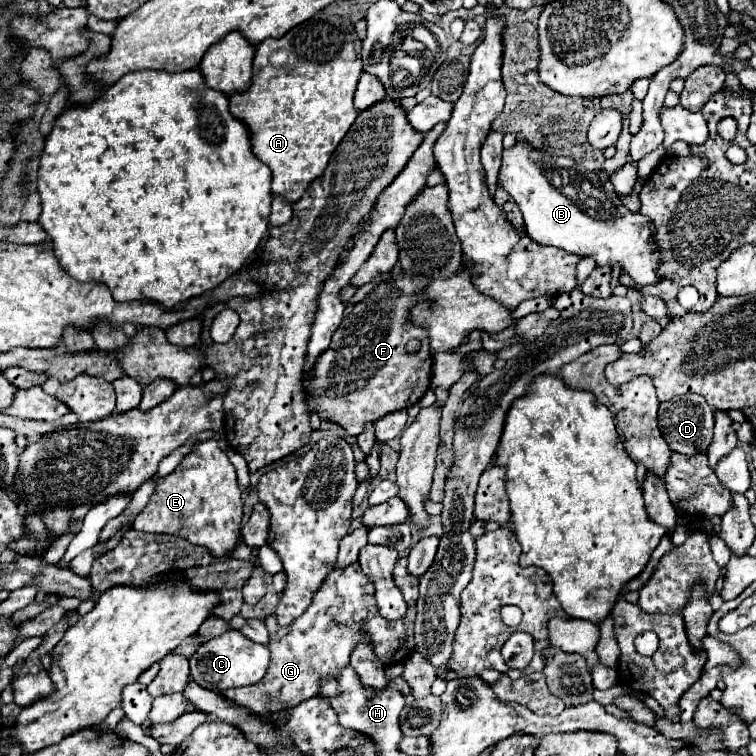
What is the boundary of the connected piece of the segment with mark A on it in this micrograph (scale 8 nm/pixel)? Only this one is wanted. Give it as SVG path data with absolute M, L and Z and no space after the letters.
M316 14L310 20L302 22L300 26L294 26L292 30L288 30L282 38L268 38L262 44L256 46L256 54L254 54L254 74L252 74L252 82L250 88L244 92L234 92L230 94L230 112L240 118L252 134L252 152L272 170L272 194L274 196L284 196L284 200L288 200L290 204L294 204L296 200L300 200L302 192L324 172L332 152L336 150L336 146L340 144L340 140L344 138L344 134L348 132L348 128L352 126L352 122L358 116L358 110L352 104L352 96L358 84L358 78L362 74L362 60L360 60L360 40L354 32L354 26L348 18L340 18L340 16L326 16L326 14Z

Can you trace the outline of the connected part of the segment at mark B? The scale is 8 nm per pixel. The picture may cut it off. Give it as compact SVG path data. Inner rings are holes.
M516 142L514 148L504 150L500 186L520 206L526 234L534 242L578 254L580 258L594 258L596 266L620 266L638 286L662 282L658 276L662 254L656 250L654 222L640 212L624 208L616 192L604 190L598 174L580 170L572 158L550 156L530 148L526 142Z

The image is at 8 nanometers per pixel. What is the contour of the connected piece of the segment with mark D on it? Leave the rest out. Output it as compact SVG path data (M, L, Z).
M684 394L676 396L668 402L660 404L658 410L658 422L660 422L660 432L668 446L674 452L680 454L694 454L698 450L706 450L710 440L712 440L712 424L714 424L714 410L706 404L706 400L698 394Z

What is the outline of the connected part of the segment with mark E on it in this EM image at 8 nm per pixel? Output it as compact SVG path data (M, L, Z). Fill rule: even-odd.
M204 440L196 442L178 468L158 482L156 492L150 496L146 508L136 516L132 528L182 536L192 544L206 546L214 556L224 556L240 538L242 506L242 494L232 462L218 448L216 440Z

